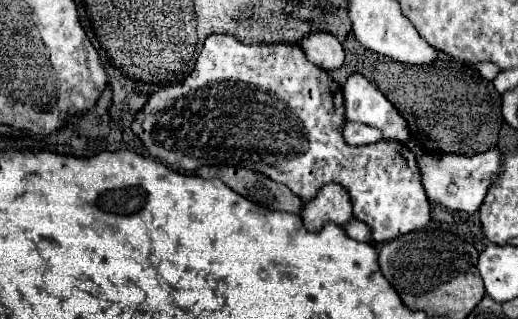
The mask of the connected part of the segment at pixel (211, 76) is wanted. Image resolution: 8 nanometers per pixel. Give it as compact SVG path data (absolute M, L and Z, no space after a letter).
M209 35L205 39L205 45L203 45L203 51L201 55L197 57L197 63L195 63L195 69L193 73L177 87L165 87L157 93L153 93L149 97L149 101L145 103L145 107L139 111L135 123L131 125L135 135L141 137L143 145L147 147L149 155L153 159L159 159L161 163L169 165L171 169L175 171L195 171L203 165L239 165L239 167L247 167L247 169L253 169L253 171L259 171L267 177L271 177L273 181L279 181L283 185L287 185L295 195L299 195L303 201L311 201L315 199L315 195L319 193L319 189L327 183L339 183L347 189L351 201L353 201L353 213L359 221L367 223L371 227L371 231L375 233L375 241L377 243L385 243L385 241L391 241L391 239L397 239L405 233L411 233L411 231L417 231L417 229L423 229L429 225L431 217L431 203L423 191L423 185L421 185L421 177L419 177L419 169L417 169L417 159L415 155L409 151L407 145L403 143L397 143L397 141L377 141L375 145L365 145L365 147L351 147L343 141L341 137L341 127L343 127L343 121L345 121L345 113L343 113L343 91L341 87L329 77L327 71L315 67L307 57L305 53L301 51L299 45L243 45L239 43L233 35Z

